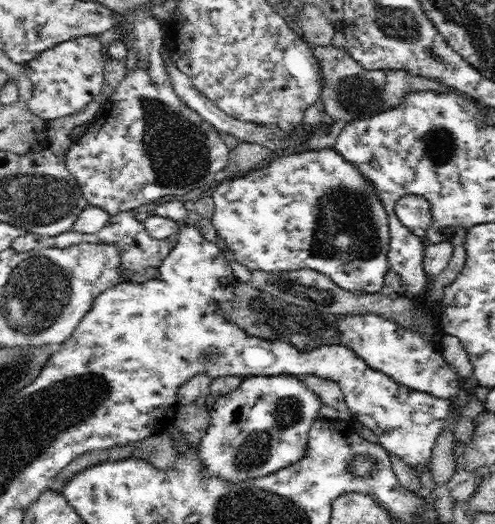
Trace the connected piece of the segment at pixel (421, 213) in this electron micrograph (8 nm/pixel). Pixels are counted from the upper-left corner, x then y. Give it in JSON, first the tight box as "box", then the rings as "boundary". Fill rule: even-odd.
{"box":[395,194,432,239],"boundary":[[[407,194],[395,205],[396,216],[417,236],[427,239],[432,223],[431,206],[424,197]]]}

